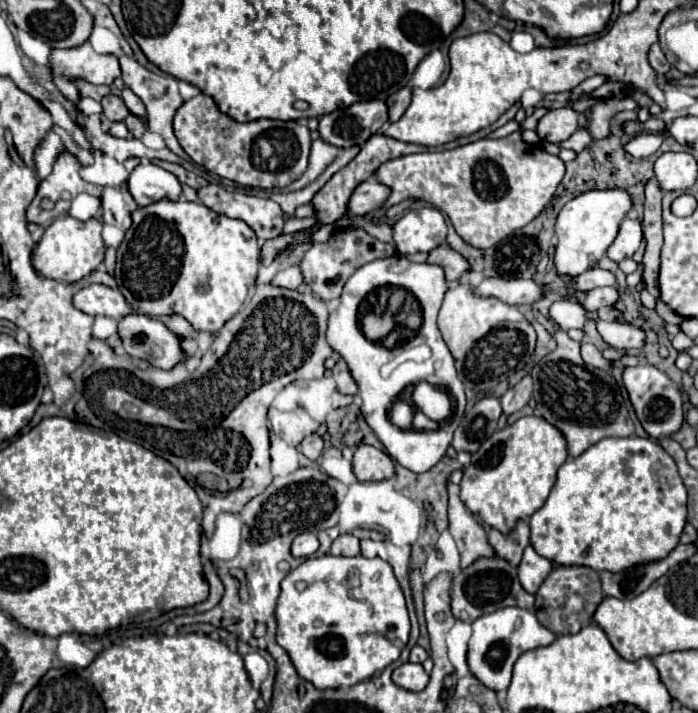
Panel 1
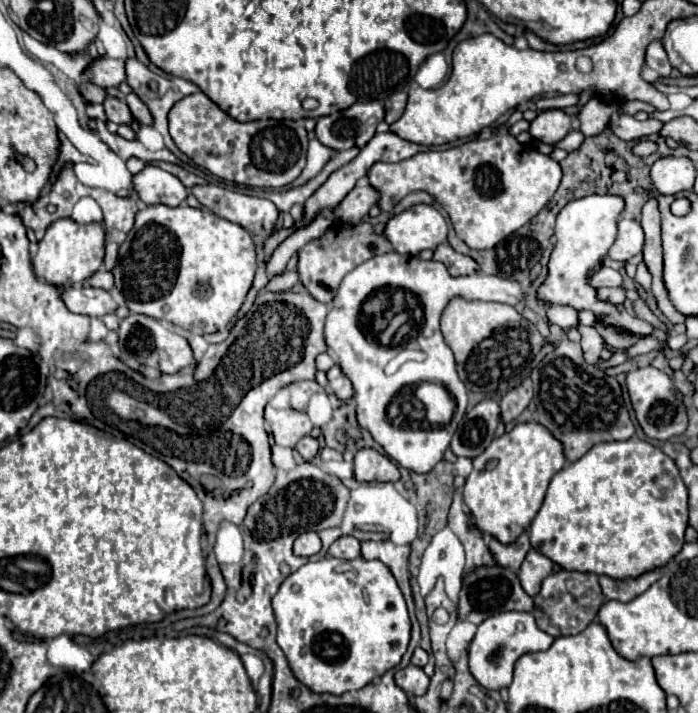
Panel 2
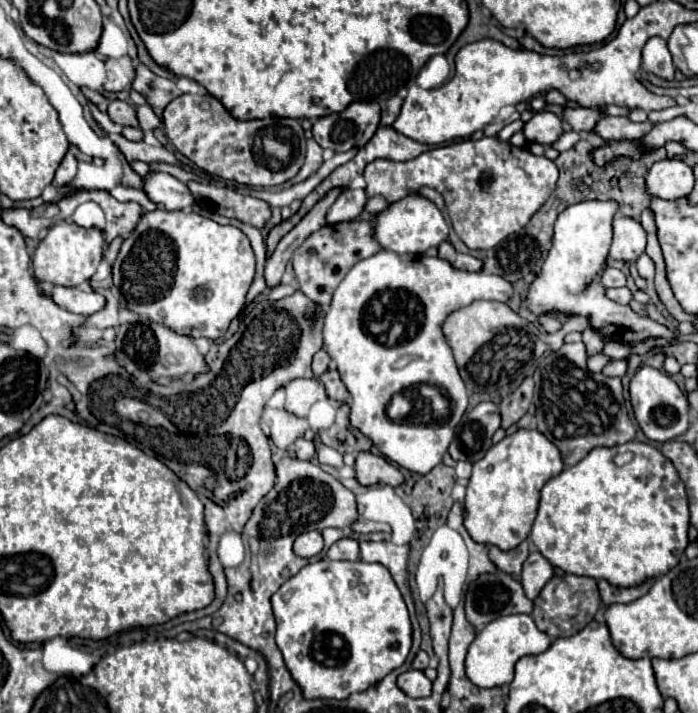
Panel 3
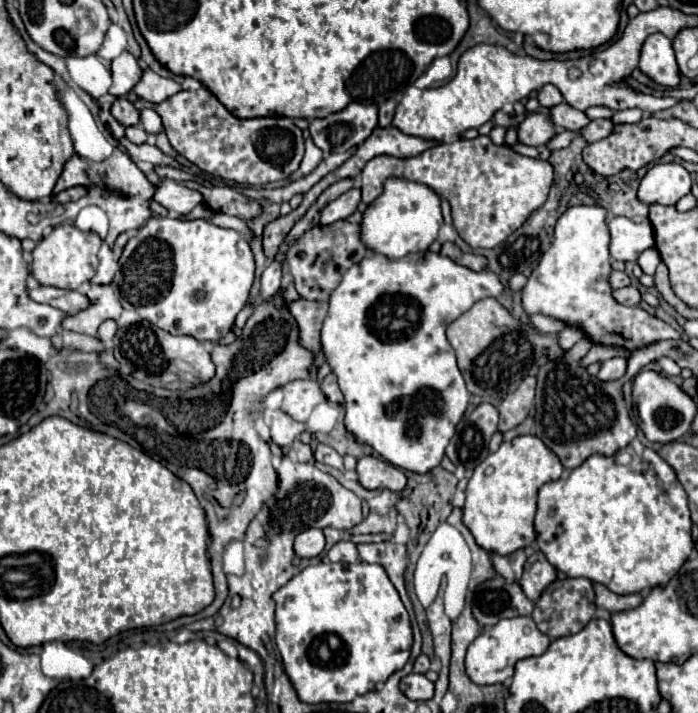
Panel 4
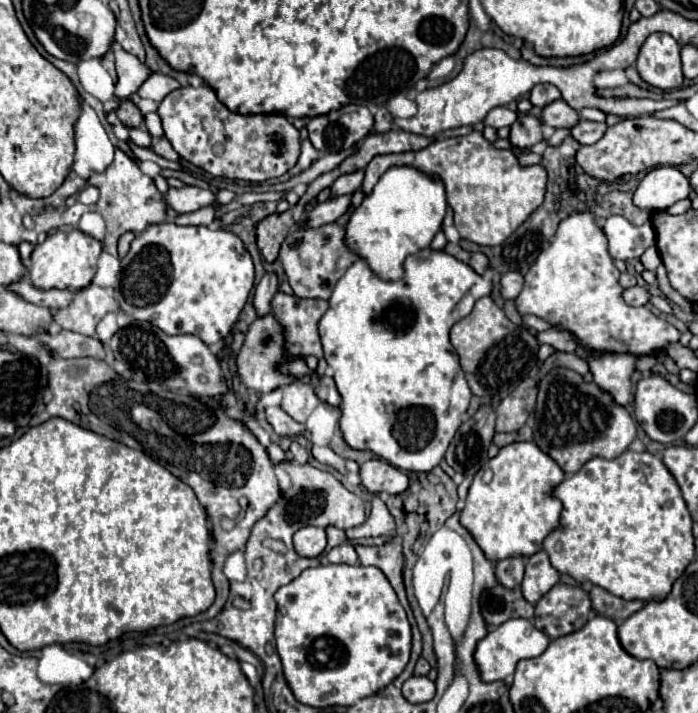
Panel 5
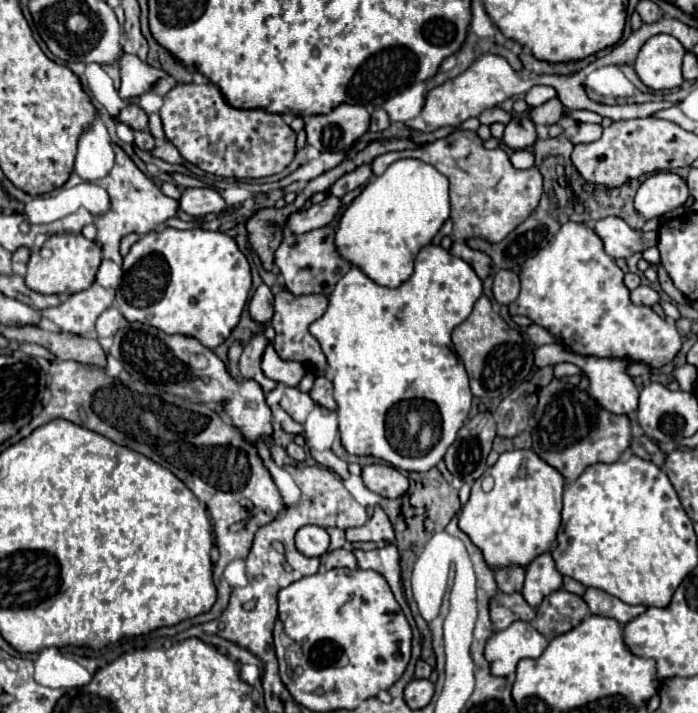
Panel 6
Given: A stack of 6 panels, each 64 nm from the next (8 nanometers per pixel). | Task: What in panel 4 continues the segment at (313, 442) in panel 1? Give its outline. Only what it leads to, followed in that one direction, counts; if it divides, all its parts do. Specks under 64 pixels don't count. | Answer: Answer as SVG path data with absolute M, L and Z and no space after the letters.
M294 440L292 450L296 452L296 458L298 458L300 462L310 462L310 460L312 460L312 456L314 456L314 452L312 452L310 444L304 444L304 442L300 442L300 440Z

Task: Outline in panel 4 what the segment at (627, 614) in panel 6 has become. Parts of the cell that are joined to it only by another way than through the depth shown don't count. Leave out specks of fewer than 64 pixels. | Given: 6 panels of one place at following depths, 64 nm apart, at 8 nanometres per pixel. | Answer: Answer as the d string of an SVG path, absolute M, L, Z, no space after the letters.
M594 584L594 592L596 592L596 606L600 606L608 612L630 610L630 608L636 608L644 600L642 594L626 594L626 596L614 594L604 584Z

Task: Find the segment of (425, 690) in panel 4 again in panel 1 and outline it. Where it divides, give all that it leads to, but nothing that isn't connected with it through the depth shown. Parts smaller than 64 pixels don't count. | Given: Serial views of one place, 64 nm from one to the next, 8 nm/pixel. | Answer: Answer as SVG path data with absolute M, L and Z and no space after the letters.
M406 662L402 666L398 666L394 672L392 672L392 680L394 684L398 684L400 688L404 690L412 690L412 692L420 692L426 688L428 684L428 674L424 672L422 664L412 664L412 662Z

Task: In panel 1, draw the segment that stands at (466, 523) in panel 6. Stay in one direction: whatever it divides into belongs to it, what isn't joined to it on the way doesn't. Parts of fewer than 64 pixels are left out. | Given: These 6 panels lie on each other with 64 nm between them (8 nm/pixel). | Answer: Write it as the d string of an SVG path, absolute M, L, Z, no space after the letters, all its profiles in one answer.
M540 416L518 418L512 426L496 430L494 436L486 438L482 442L482 448L472 454L472 462L464 468L464 476L460 482L460 498L468 506L468 510L478 514L488 526L500 532L508 532L520 518L530 518L546 502L546 496L554 486L554 476L558 468L566 462L566 458L566 438L562 436L562 432L558 432L558 428L554 428L554 424L542 420Z

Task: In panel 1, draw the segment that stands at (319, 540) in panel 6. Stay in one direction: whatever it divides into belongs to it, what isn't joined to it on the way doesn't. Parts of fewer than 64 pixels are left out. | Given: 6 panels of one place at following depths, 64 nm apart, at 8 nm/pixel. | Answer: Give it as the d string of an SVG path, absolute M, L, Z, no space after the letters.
M302 532L292 542L292 556L294 558L310 558L318 550L318 538L312 532Z

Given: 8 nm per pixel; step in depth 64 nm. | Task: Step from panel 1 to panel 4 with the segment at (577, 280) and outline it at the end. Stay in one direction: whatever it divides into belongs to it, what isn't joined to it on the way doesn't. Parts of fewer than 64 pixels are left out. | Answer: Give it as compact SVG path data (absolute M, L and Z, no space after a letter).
M616 270L610 272L608 280L610 280L610 286L612 286L612 288L624 288L624 286L630 284L628 274L626 274L626 272L616 272Z

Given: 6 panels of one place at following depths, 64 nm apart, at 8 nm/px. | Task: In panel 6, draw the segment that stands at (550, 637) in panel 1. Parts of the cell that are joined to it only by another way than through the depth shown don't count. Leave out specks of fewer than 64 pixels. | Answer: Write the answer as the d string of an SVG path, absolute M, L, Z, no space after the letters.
M516 620L486 640L484 656L490 664L490 674L506 678L516 672L516 664L522 658L538 658L546 646L548 640L530 622Z

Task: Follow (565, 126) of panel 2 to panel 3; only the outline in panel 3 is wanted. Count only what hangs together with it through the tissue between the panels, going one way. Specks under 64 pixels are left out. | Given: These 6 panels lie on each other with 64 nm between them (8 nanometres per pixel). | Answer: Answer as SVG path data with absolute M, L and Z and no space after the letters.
M536 112L524 126L524 136L528 142L554 144L564 132L564 120L554 112Z

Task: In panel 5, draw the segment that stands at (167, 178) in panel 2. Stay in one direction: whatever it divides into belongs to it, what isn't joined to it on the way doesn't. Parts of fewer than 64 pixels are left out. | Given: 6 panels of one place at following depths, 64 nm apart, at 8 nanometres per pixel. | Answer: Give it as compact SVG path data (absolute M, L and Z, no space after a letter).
M182 186L182 188L168 188L164 194L164 202L176 214L194 212L202 206L214 206L214 194L210 190L202 190L196 186Z

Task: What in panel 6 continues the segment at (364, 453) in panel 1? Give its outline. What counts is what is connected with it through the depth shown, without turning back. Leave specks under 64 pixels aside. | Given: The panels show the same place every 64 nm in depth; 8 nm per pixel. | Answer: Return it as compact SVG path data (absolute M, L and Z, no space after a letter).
M388 464L362 466L364 486L380 496L398 498L408 490L408 478Z

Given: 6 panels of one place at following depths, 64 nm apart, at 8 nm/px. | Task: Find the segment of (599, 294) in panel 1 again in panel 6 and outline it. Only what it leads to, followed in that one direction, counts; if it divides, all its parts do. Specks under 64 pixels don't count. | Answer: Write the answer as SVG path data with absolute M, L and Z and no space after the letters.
M638 286L634 290L630 290L630 300L634 304L644 304L644 306L654 306L660 296L650 288L650 286Z

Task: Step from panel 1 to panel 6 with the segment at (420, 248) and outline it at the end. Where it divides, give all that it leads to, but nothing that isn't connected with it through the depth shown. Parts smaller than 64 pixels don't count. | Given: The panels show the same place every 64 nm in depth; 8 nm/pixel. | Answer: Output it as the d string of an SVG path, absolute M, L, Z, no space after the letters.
M398 160L388 170L366 184L362 194L344 210L338 230L336 230L336 246L340 254L358 266L368 278L374 282L398 288L412 276L414 258L420 248L428 246L432 238L438 234L444 220L450 216L450 196L448 196L448 180L434 166L424 164L420 160Z

